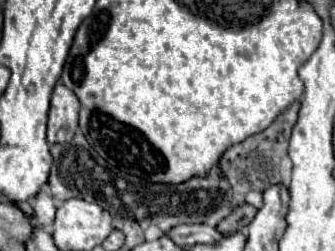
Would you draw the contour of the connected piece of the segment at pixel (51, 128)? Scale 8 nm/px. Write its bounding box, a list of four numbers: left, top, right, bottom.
[48,80,80,142]

